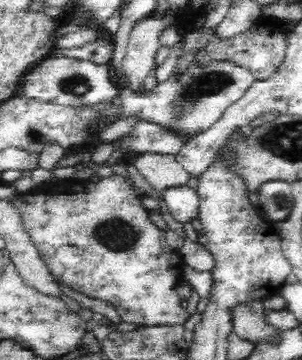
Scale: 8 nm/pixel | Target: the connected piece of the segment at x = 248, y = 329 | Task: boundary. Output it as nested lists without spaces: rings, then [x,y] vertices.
[[[262,301],[238,304],[234,308],[234,330],[240,338],[252,344],[280,344],[280,332],[276,326],[266,321],[266,309]]]

